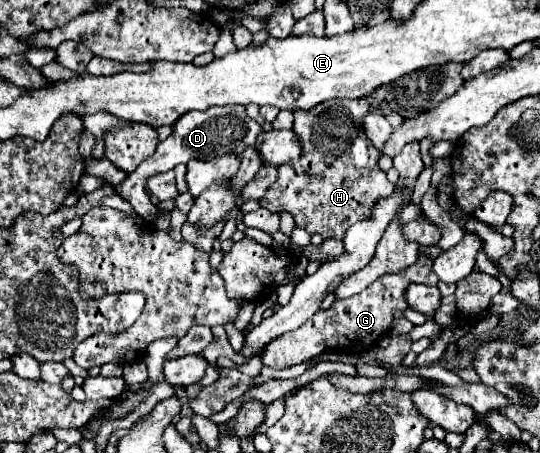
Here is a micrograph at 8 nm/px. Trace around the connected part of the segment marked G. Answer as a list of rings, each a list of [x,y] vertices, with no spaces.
[[[418,247],[418,251],[420,251],[420,259],[416,259],[412,267],[398,271],[398,275],[382,275],[380,279],[376,279],[376,283],[372,283],[362,293],[336,301],[328,311],[318,311],[316,315],[312,315],[312,319],[308,319],[308,323],[304,323],[300,329],[270,341],[270,345],[262,353],[262,363],[272,369],[286,369],[332,351],[352,353],[356,349],[356,353],[360,355],[368,353],[372,347],[376,347],[378,339],[382,339],[390,331],[394,313],[408,309],[408,303],[404,299],[404,291],[408,289],[408,285],[438,283],[436,273],[432,271],[432,259],[424,253],[426,247]]]

